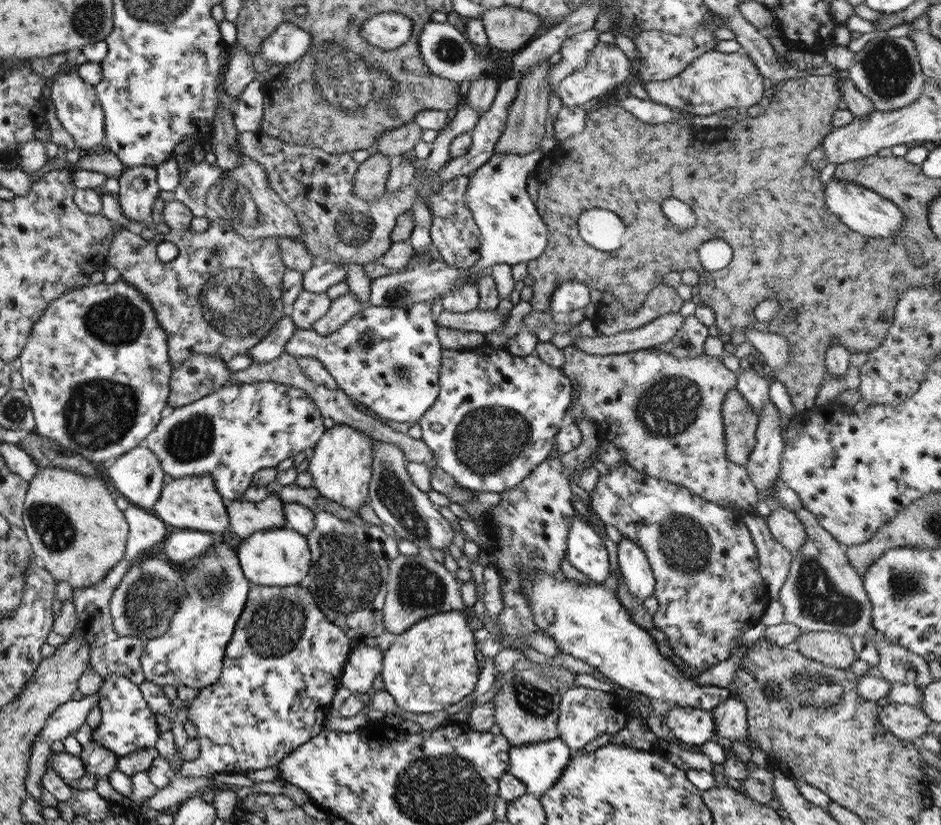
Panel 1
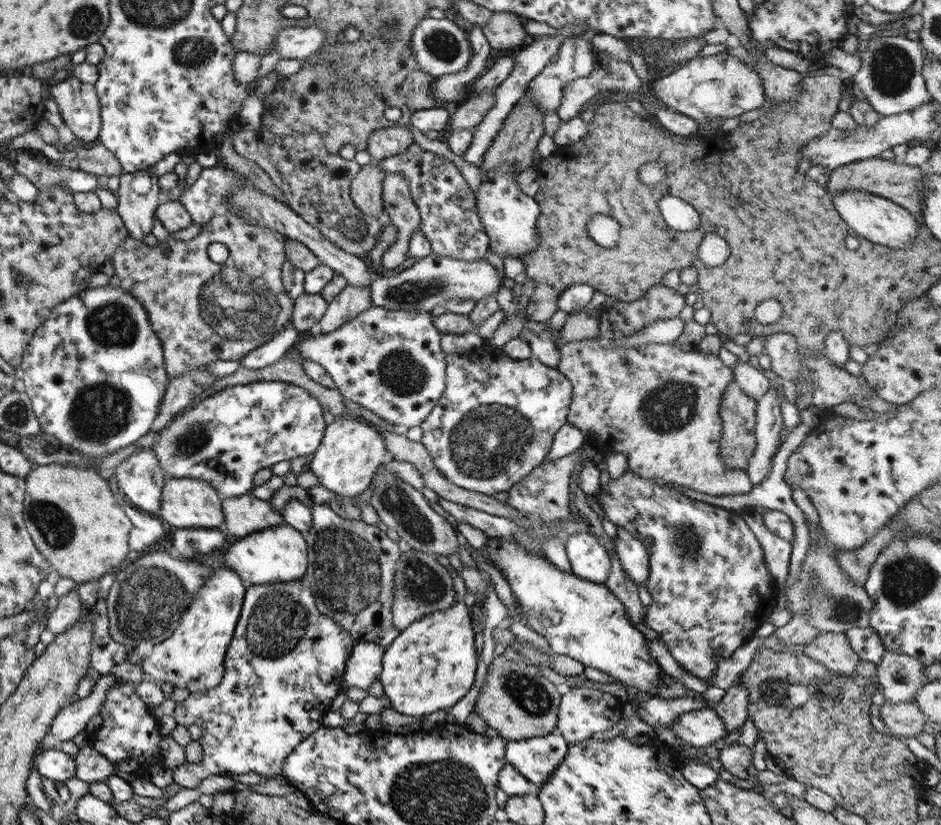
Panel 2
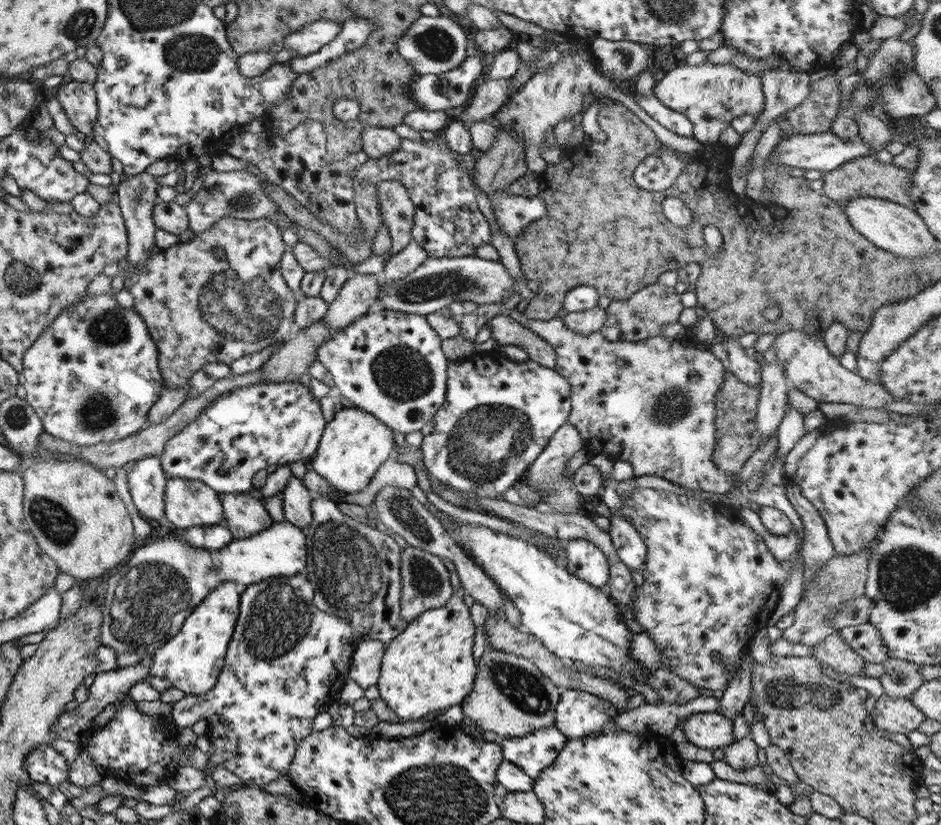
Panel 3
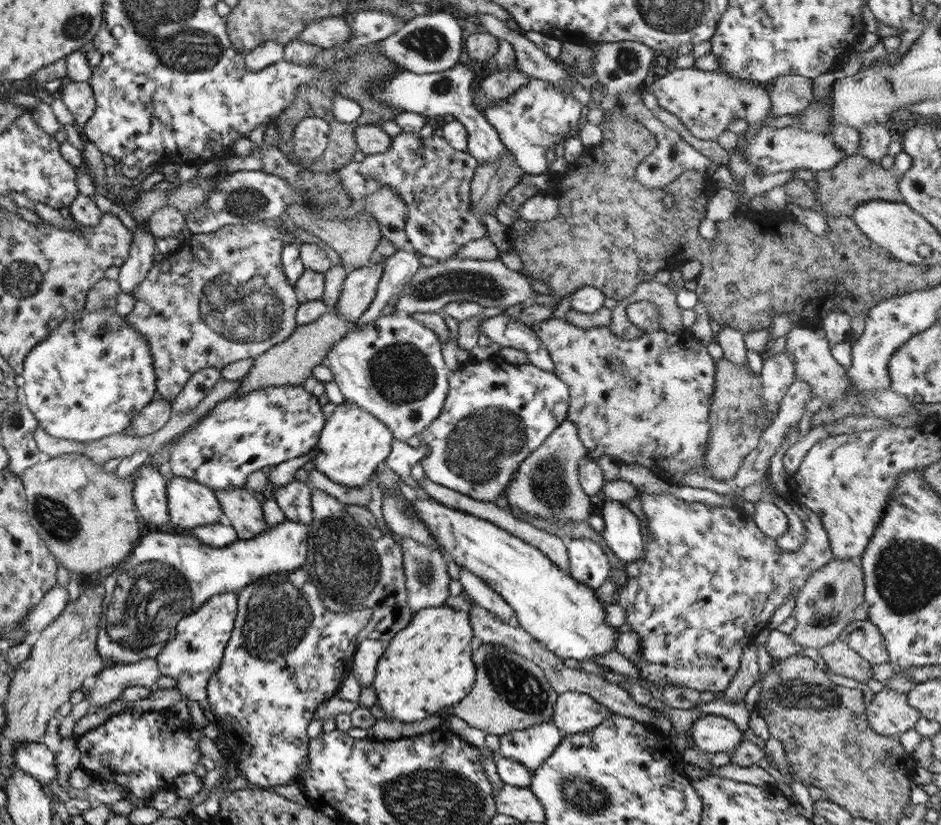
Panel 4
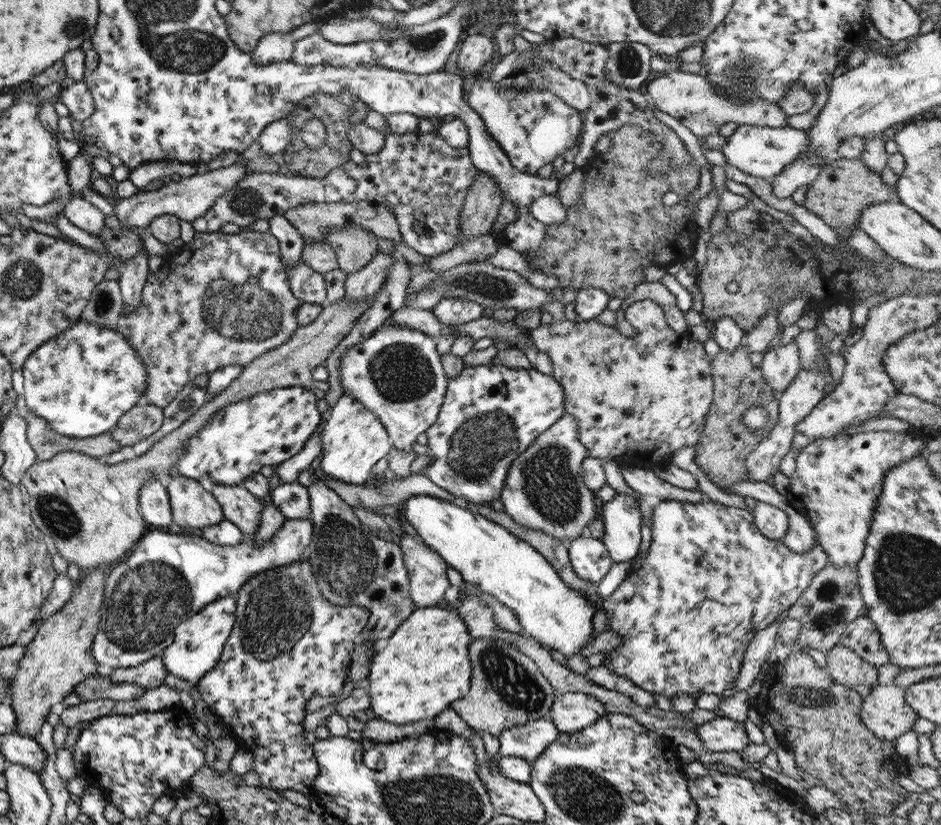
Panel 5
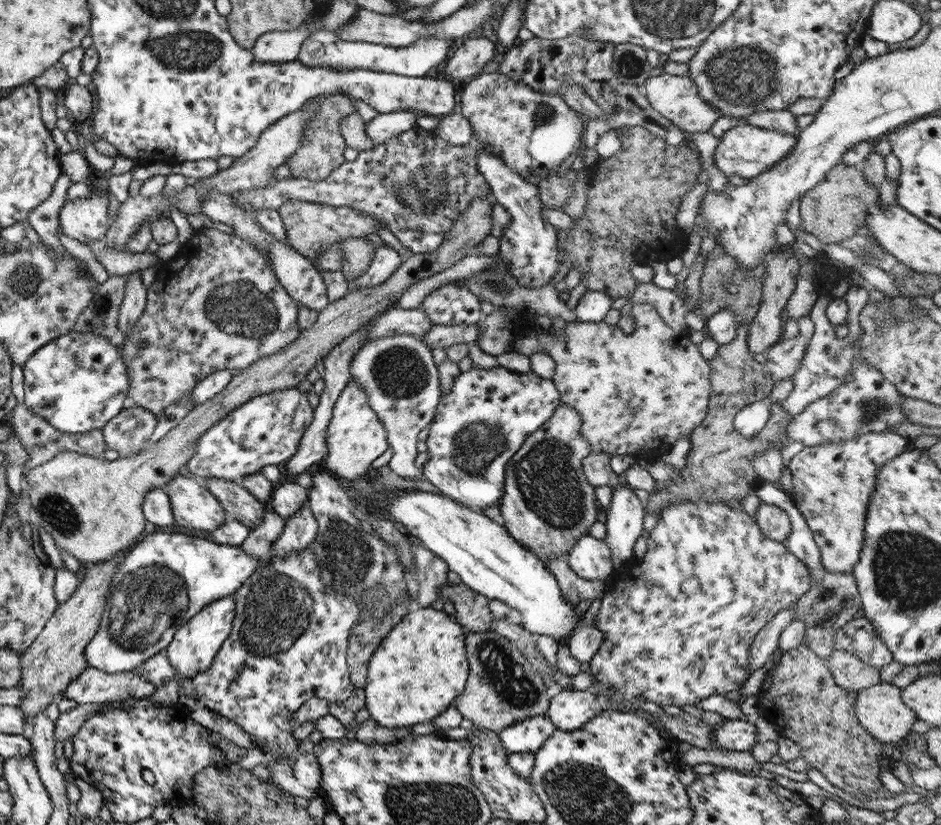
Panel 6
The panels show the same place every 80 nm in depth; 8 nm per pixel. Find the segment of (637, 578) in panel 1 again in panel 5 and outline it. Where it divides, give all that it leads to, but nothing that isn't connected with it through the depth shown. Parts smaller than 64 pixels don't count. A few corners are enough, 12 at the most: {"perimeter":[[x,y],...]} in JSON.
{"perimeter":[[631,496],[603,503],[600,538],[612,562],[639,550],[641,513]]}

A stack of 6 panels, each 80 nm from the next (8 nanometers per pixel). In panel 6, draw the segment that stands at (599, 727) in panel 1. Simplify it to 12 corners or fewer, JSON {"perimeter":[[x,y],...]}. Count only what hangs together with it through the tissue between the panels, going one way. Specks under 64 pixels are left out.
{"perimeter":[[555,690],[547,718],[560,731],[581,728],[603,710],[587,690]]}

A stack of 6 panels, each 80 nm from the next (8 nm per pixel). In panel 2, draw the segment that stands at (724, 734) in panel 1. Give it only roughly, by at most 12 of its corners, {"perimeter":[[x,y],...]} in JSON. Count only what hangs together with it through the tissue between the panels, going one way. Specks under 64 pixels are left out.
{"perimeter":[[737,680],[712,710],[727,734],[747,718],[746,688]]}

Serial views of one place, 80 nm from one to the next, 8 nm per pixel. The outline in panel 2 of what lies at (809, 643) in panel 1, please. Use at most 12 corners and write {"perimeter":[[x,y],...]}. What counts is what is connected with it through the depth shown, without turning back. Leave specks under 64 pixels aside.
{"perimeter":[[818,632],[802,655],[843,676],[860,660],[844,633]]}

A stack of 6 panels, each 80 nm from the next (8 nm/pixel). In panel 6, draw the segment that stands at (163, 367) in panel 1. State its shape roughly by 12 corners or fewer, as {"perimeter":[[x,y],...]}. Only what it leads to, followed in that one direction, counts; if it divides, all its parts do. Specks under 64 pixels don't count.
{"perimeter":[[65,333],[22,364],[23,403],[65,434],[125,408],[116,339]]}

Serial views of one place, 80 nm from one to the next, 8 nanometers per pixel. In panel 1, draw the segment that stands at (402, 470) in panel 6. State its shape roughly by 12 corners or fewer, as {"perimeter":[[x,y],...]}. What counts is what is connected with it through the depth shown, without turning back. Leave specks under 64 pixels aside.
{"perimeter":[[431,304],[363,306],[285,343],[351,401],[416,423],[439,394]]}

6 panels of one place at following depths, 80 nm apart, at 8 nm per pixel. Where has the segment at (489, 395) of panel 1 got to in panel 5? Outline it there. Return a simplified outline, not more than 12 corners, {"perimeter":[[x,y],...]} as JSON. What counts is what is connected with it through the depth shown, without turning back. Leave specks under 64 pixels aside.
{"perimeter":[[549,374],[448,379],[419,474],[472,504],[564,411]]}

